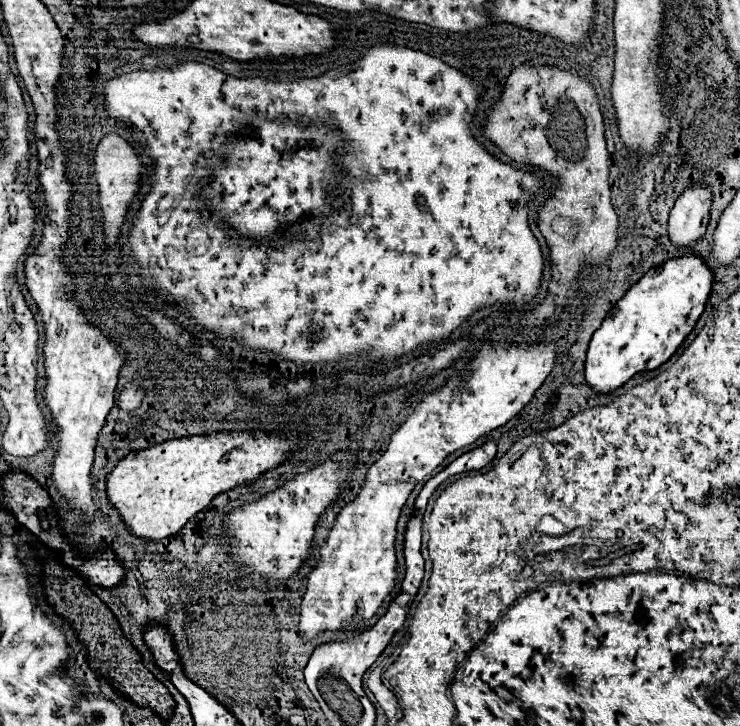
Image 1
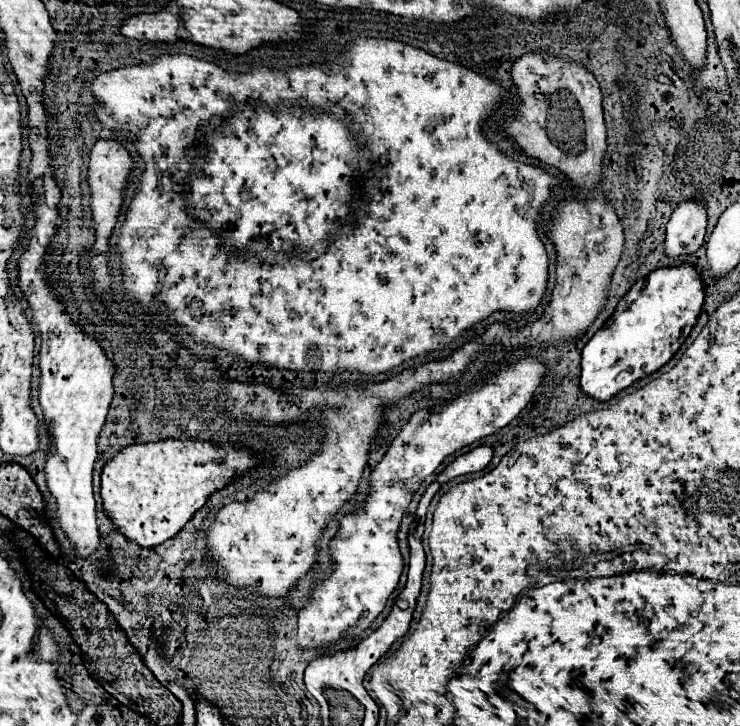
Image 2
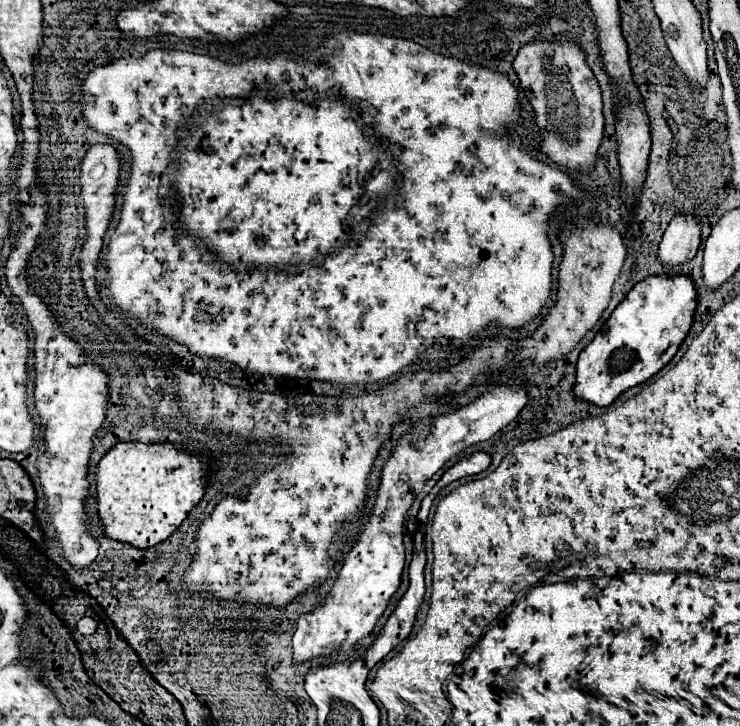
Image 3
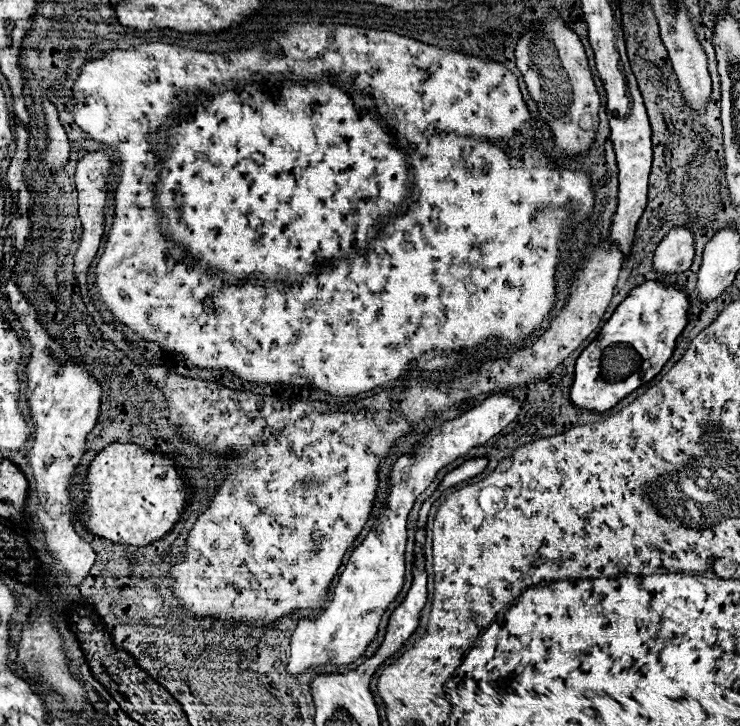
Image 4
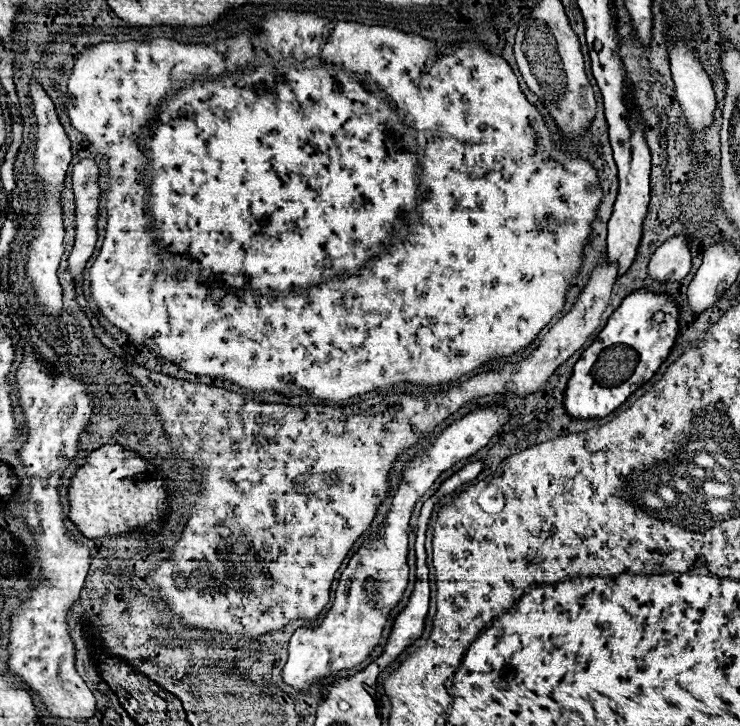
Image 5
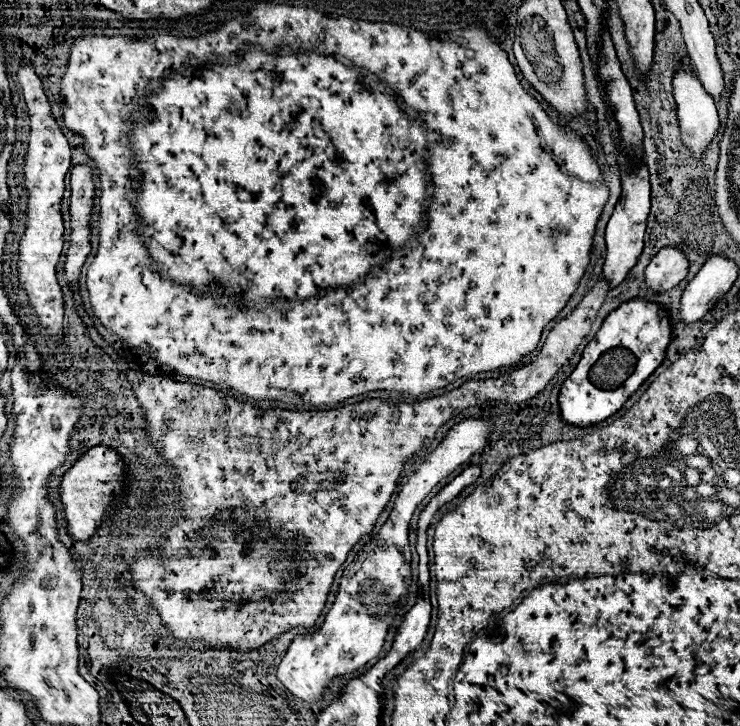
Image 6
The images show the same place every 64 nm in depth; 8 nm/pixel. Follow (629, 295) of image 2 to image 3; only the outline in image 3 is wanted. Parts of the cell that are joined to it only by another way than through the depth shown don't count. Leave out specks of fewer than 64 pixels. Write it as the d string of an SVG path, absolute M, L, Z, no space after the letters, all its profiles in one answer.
M686 274L648 276L616 306L594 340L580 352L574 392L580 400L610 406L624 390L648 380L678 352L694 322L696 284Z

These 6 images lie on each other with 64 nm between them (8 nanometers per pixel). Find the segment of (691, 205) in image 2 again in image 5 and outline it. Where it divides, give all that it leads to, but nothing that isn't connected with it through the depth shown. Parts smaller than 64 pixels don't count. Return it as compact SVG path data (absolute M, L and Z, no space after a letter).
M684 234L668 238L658 250L652 254L648 264L648 274L658 282L676 282L682 280L690 272L690 248Z

